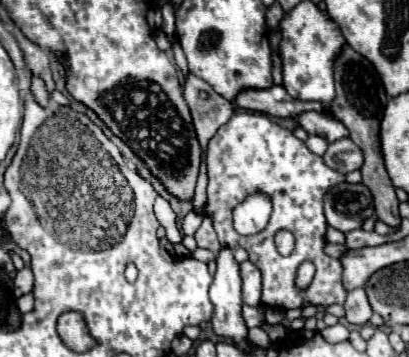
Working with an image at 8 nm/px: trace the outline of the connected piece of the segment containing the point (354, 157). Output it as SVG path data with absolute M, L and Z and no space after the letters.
M339 139L327 147L323 161L327 167L347 175L363 165L363 153L351 139Z

